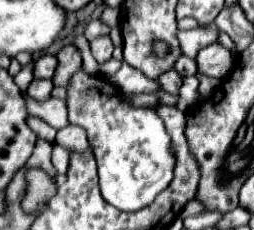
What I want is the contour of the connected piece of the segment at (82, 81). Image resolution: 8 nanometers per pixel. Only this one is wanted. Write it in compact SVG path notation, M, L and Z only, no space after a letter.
M83 68L69 78L67 84L67 110L69 124L81 126L87 132L91 150L99 166L101 196L115 208L135 212L149 206L159 192L163 192L175 170L175 152L171 136L155 108L133 106L129 96L119 94L115 86L105 86L109 80L99 74L89 74Z

